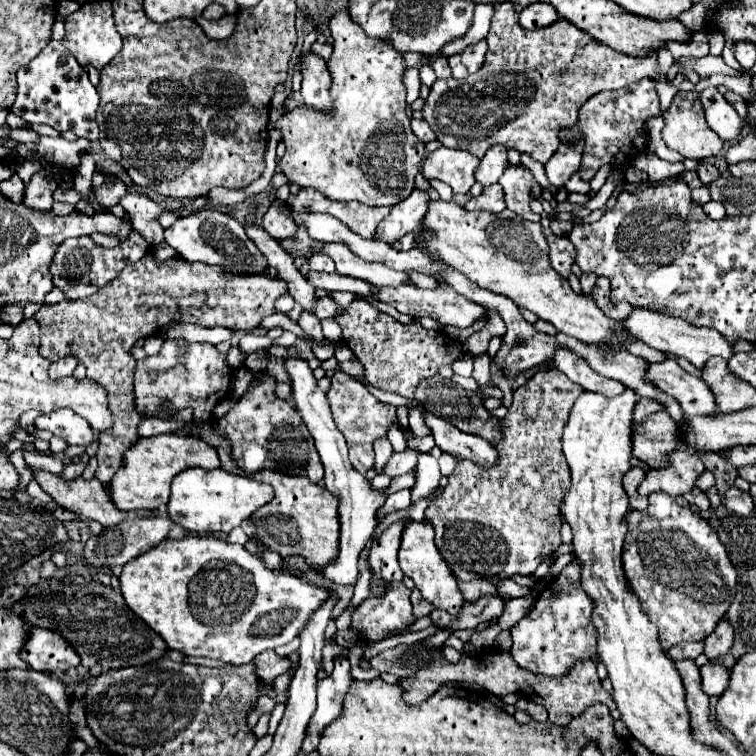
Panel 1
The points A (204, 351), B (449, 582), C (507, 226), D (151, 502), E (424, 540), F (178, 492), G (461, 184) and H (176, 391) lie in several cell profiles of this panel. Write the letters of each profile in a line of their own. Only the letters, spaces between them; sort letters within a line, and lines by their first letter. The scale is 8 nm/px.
A H
B E
C
D
F
G

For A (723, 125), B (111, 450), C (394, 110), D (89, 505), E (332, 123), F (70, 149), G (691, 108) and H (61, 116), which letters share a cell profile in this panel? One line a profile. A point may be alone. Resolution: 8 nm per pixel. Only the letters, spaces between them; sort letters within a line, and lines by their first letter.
A
B
C E
D
F
G
H

